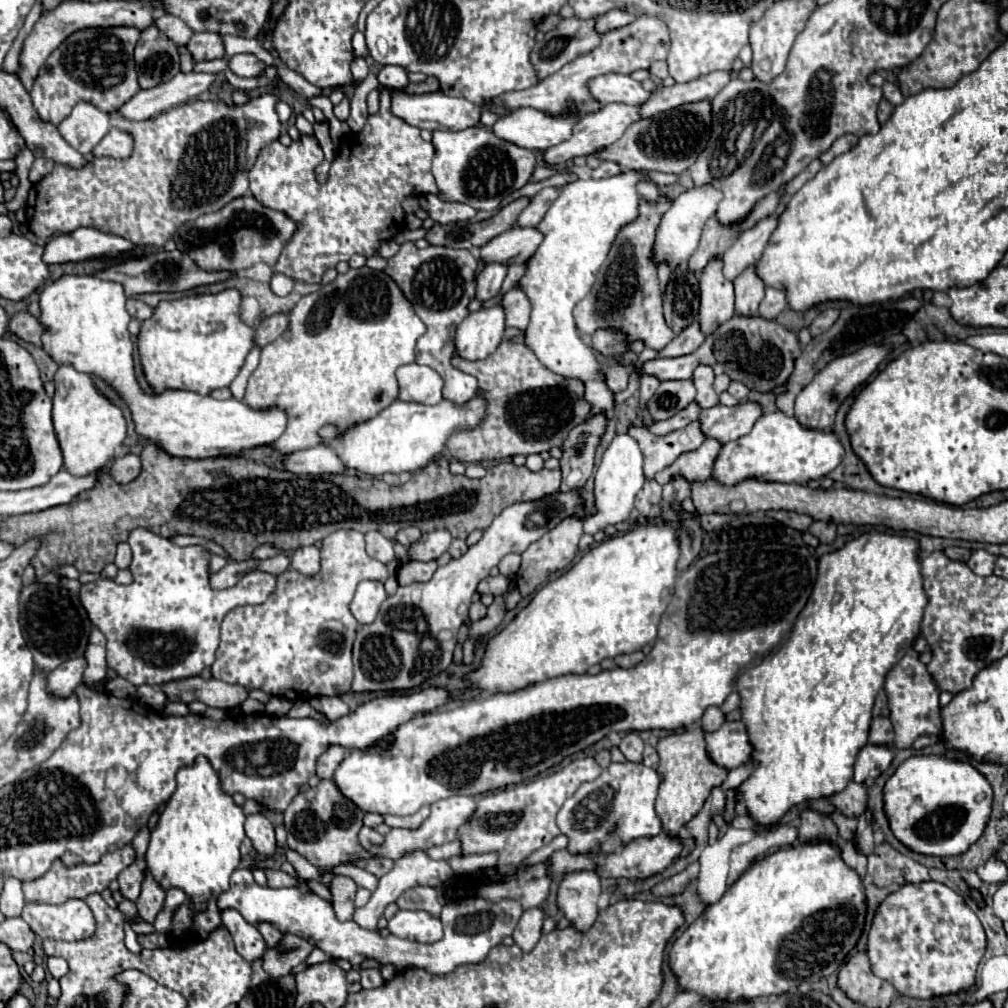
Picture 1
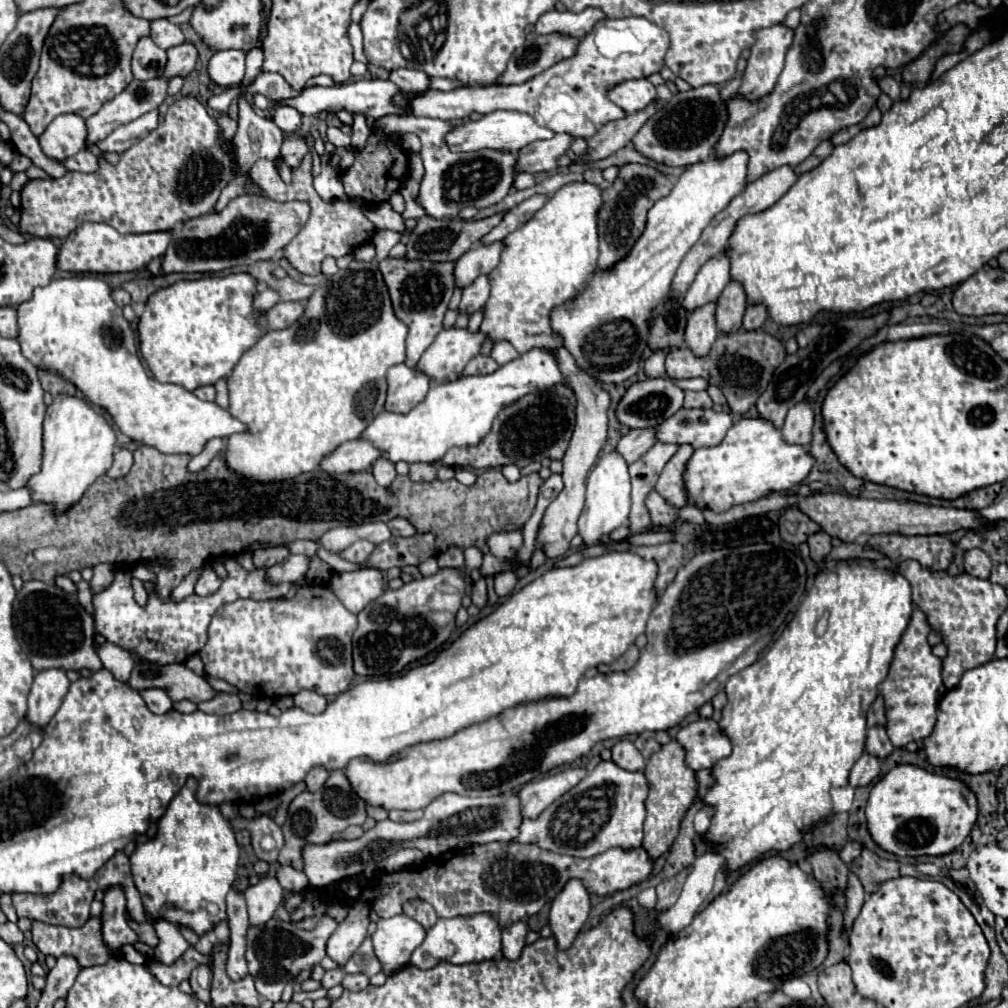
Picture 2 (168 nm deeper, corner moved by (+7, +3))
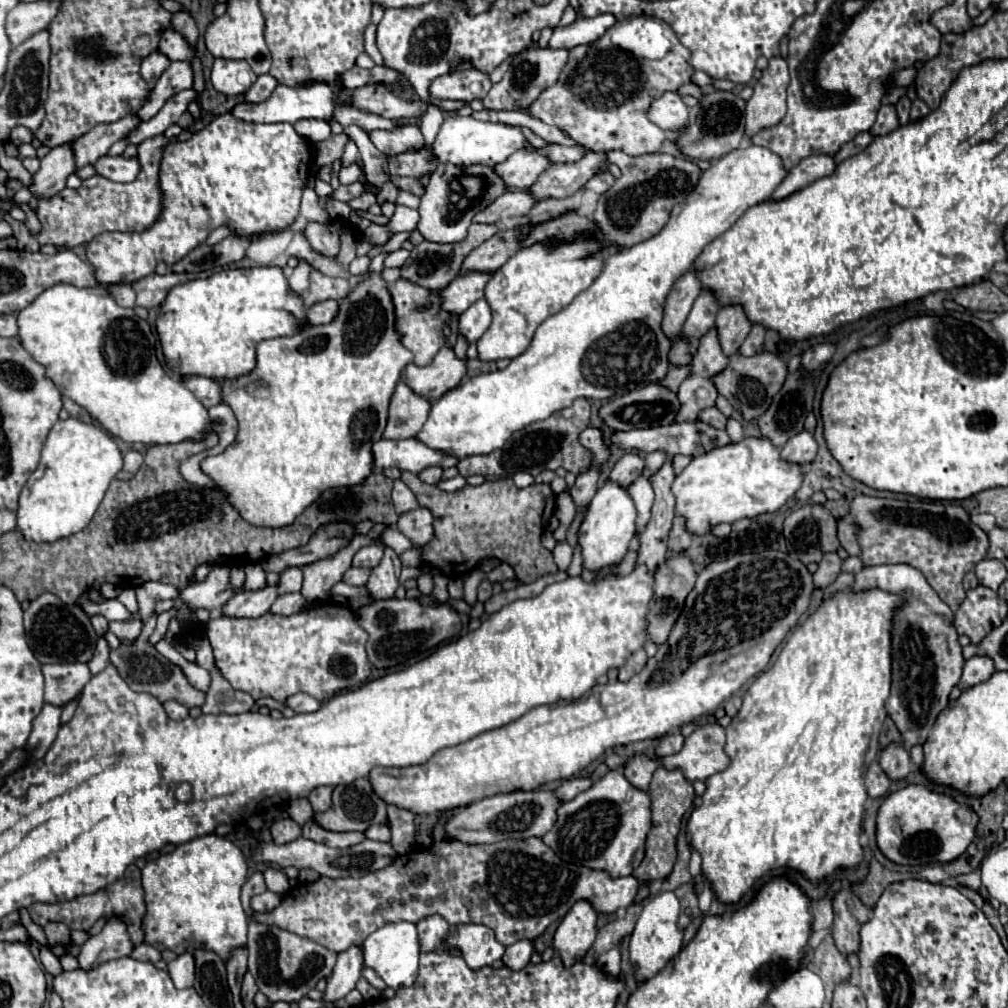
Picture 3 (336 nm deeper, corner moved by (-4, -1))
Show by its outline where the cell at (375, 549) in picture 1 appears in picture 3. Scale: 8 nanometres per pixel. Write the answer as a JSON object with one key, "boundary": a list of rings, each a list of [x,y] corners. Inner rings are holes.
{"boundary":[[[371,543],[367,547],[361,547],[353,557],[353,565],[355,567],[375,567],[375,565],[379,565],[379,561],[383,557],[383,549],[385,547],[379,545],[379,543]]]}

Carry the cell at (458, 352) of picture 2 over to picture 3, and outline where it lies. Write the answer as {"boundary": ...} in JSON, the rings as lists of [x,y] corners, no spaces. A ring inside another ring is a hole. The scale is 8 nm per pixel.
{"boundary":[[[443,345],[435,355],[433,363],[427,367],[417,367],[409,363],[405,367],[405,381],[415,389],[415,393],[437,401],[447,391],[455,389],[467,375],[467,361],[459,359],[453,347]]]}

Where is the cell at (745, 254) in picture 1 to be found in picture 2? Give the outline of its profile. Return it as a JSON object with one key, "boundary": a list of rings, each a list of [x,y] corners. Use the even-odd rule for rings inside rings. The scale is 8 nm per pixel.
{"boundary":[[[718,253],[712,259],[708,259],[702,269],[698,271],[694,283],[690,285],[688,293],[684,295],[682,307],[690,313],[706,303],[712,303],[718,299],[722,289],[730,281],[730,261],[726,253]]]}

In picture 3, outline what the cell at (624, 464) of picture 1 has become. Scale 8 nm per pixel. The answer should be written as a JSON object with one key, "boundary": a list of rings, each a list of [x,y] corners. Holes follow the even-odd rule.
{"boundary":[[[607,481],[589,503],[589,509],[579,529],[579,545],[583,547],[583,567],[605,569],[611,563],[619,563],[633,537],[635,537],[635,503],[631,501],[627,487],[621,487],[615,481]]]}

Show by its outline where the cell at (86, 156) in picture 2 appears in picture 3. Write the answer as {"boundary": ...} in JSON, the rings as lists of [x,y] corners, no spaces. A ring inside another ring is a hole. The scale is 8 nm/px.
{"boundary":[[[101,157],[97,163],[95,163],[95,171],[101,175],[101,177],[107,177],[111,181],[133,181],[139,173],[139,161],[137,157],[133,159],[125,159],[125,157]]]}

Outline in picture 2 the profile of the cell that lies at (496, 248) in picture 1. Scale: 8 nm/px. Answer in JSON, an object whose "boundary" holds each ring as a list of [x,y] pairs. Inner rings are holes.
{"boundary":[[[502,243],[492,245],[474,245],[468,253],[464,253],[454,265],[454,285],[464,289],[472,285],[472,281],[480,275],[488,275],[500,261]]]}

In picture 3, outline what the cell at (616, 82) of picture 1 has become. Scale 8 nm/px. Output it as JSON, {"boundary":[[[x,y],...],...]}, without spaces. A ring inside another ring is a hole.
{"boundary":[[[673,91],[663,93],[663,97],[655,99],[647,109],[647,119],[665,131],[681,131],[687,123],[687,117],[689,107]]]}

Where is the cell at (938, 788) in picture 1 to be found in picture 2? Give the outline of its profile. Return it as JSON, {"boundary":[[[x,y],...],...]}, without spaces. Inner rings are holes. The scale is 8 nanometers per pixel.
{"boundary":[[[898,765],[870,791],[866,803],[868,831],[876,845],[898,857],[952,853],[976,823],[976,795],[962,783],[924,771],[916,765]]]}

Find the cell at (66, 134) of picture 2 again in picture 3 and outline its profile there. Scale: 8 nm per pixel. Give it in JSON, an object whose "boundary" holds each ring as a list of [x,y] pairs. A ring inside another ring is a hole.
{"boundary":[[[73,143],[57,145],[41,159],[41,167],[33,175],[33,185],[29,187],[35,197],[51,197],[65,189],[67,177],[75,173],[75,155],[71,145]]]}

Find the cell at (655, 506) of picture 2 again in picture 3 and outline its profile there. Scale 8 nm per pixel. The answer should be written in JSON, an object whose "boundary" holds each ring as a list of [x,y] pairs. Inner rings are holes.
{"boundary":[[[675,515],[673,527],[671,527],[671,533],[669,533],[669,549],[673,549],[675,553],[681,553],[691,545],[691,533],[689,533],[685,523],[687,523],[685,517]]]}

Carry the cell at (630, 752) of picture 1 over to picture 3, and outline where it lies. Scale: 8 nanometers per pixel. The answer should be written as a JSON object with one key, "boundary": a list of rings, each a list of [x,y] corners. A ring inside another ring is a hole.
{"boundary":[[[633,755],[631,759],[627,759],[623,763],[623,773],[627,777],[627,781],[639,789],[647,789],[649,781],[657,769],[657,761],[653,757],[647,755]]]}

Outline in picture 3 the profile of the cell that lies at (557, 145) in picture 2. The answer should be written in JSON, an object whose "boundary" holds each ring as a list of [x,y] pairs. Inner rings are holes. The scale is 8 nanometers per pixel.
{"boundary":[[[521,149],[515,151],[507,161],[495,165],[495,171],[507,187],[529,189],[549,165],[551,161],[537,149]]]}

